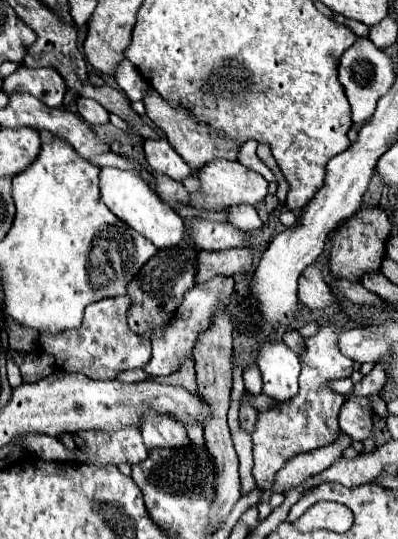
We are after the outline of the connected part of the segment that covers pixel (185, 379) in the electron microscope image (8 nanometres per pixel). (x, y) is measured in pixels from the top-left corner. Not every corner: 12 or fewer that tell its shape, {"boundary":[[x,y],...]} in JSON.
{"boundary":[[183,365],[169,377],[149,377],[149,383],[177,385],[197,391],[195,369]]}

